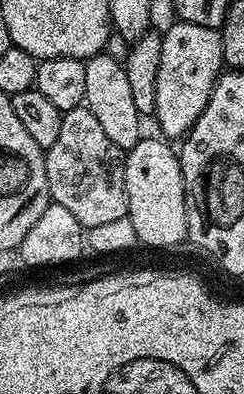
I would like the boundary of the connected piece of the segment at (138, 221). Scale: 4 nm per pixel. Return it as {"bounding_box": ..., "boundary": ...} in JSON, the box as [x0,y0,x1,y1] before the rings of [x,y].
{"bounding_box":[124,137,188,247],"boundary":[[[141,137],[124,156],[128,220],[134,225],[137,244],[148,247],[176,247],[188,239],[186,197],[180,156],[163,138]]]}

